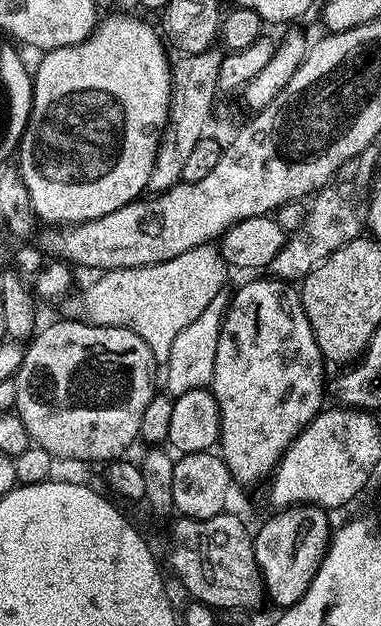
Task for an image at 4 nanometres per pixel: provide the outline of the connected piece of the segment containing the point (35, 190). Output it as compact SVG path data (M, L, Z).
M111 16L104 24L102 21L96 27L88 40L82 40L80 44L68 48L54 48L42 57L44 60L40 62L39 69L36 67L33 72L35 93L31 107L31 123L27 126L21 145L21 156L27 160L21 161L17 169L18 175L29 190L31 211L36 217L53 220L56 224L101 218L105 214L113 214L113 210L121 210L121 206L133 203L146 193L143 191L148 191L155 169L155 156L158 155L165 136L173 103L173 68L170 63L167 65L167 52L163 49L163 44L165 46L160 29L158 32L149 21L142 20L139 16Z

